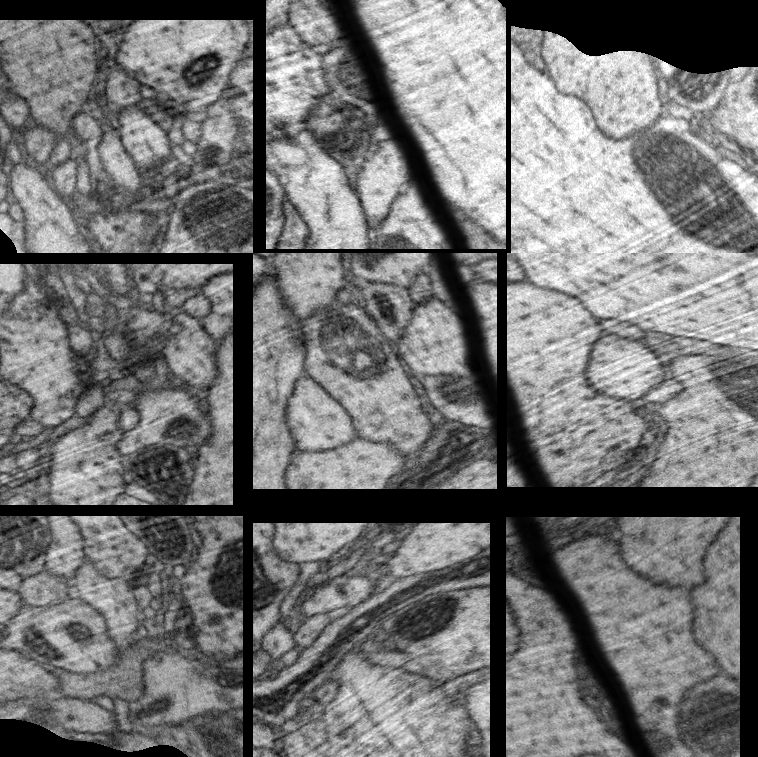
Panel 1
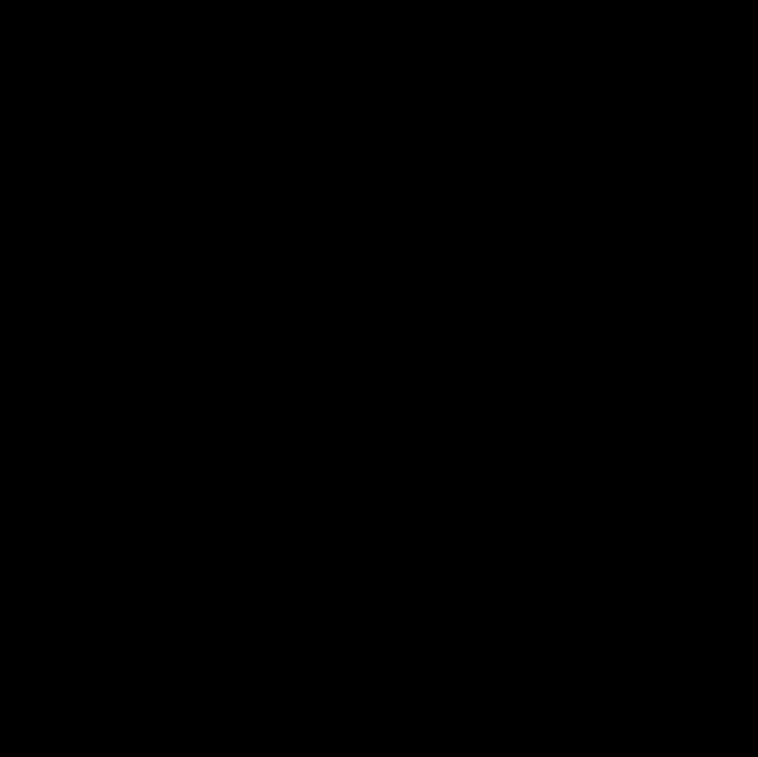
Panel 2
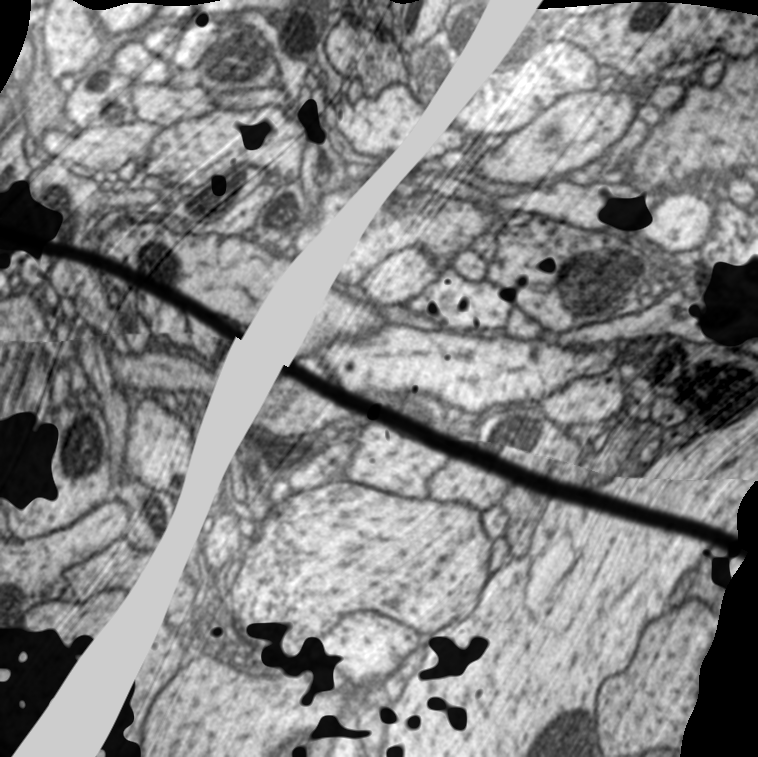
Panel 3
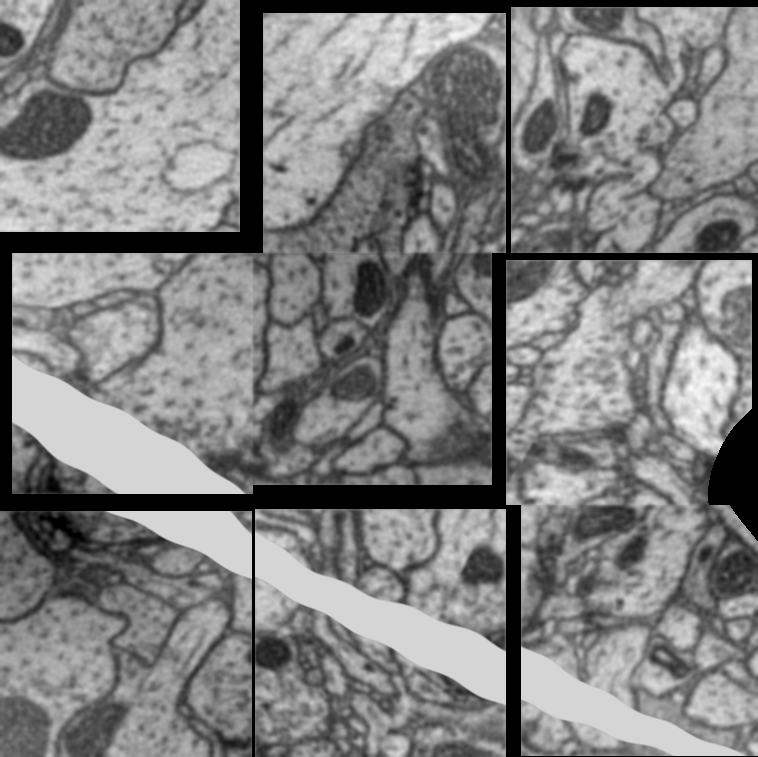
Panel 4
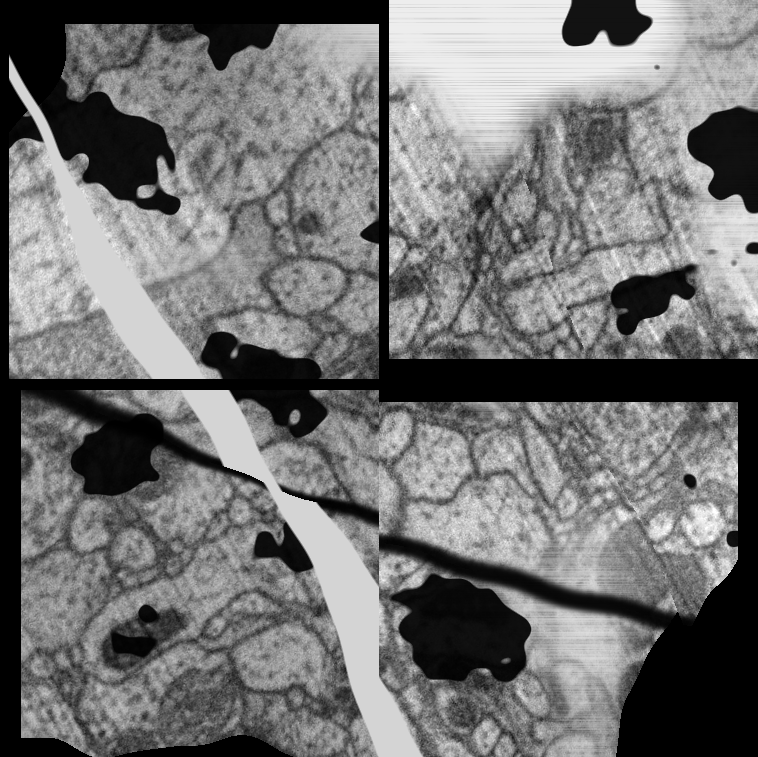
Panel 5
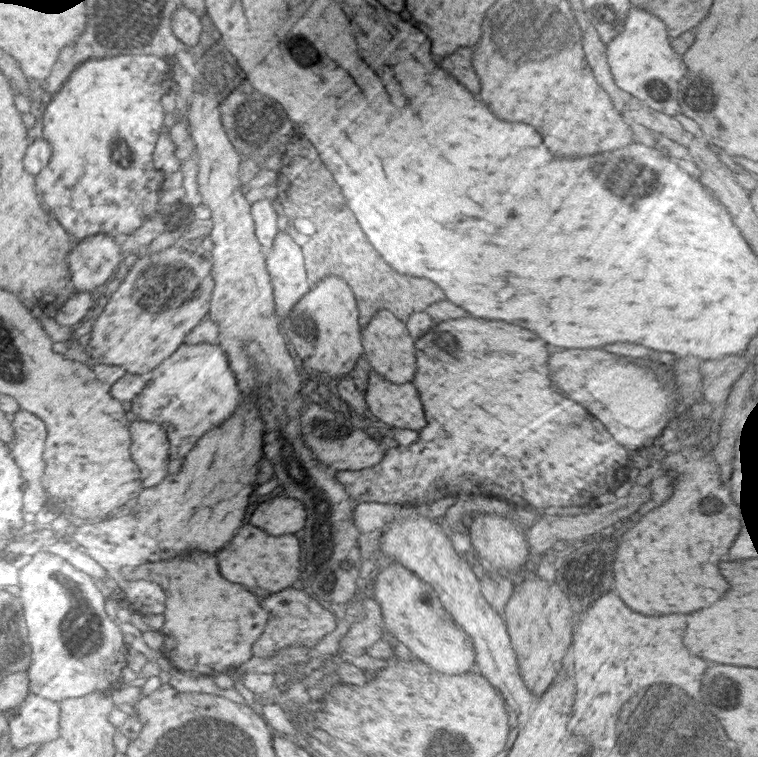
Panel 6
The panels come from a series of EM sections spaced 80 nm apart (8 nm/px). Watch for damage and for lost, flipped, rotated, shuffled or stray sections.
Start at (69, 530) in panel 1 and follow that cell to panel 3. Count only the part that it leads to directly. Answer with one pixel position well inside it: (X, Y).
(169, 108)

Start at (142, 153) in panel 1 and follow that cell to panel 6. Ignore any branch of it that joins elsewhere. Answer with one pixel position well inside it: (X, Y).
(94, 262)

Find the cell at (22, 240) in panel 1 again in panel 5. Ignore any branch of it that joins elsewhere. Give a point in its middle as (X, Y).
(188, 697)

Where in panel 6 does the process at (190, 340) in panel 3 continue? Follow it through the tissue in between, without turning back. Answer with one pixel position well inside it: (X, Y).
(267, 564)

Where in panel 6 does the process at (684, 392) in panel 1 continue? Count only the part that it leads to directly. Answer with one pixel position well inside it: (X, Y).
(662, 568)

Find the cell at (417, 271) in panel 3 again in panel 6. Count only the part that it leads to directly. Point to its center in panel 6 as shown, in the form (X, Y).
(149, 447)

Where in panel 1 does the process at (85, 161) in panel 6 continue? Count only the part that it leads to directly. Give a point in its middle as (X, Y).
(182, 50)

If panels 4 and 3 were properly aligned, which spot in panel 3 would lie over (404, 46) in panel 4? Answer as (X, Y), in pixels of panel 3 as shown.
(728, 441)

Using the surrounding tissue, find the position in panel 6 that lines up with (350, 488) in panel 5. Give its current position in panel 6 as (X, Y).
(192, 454)

